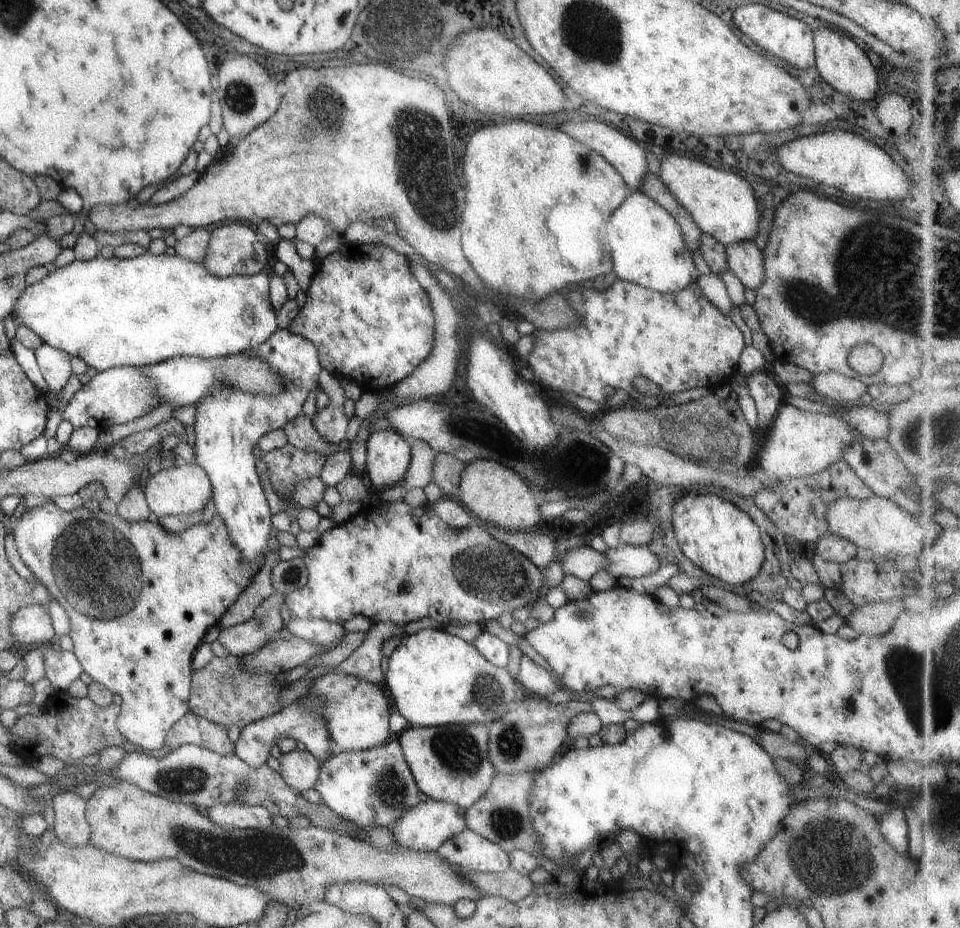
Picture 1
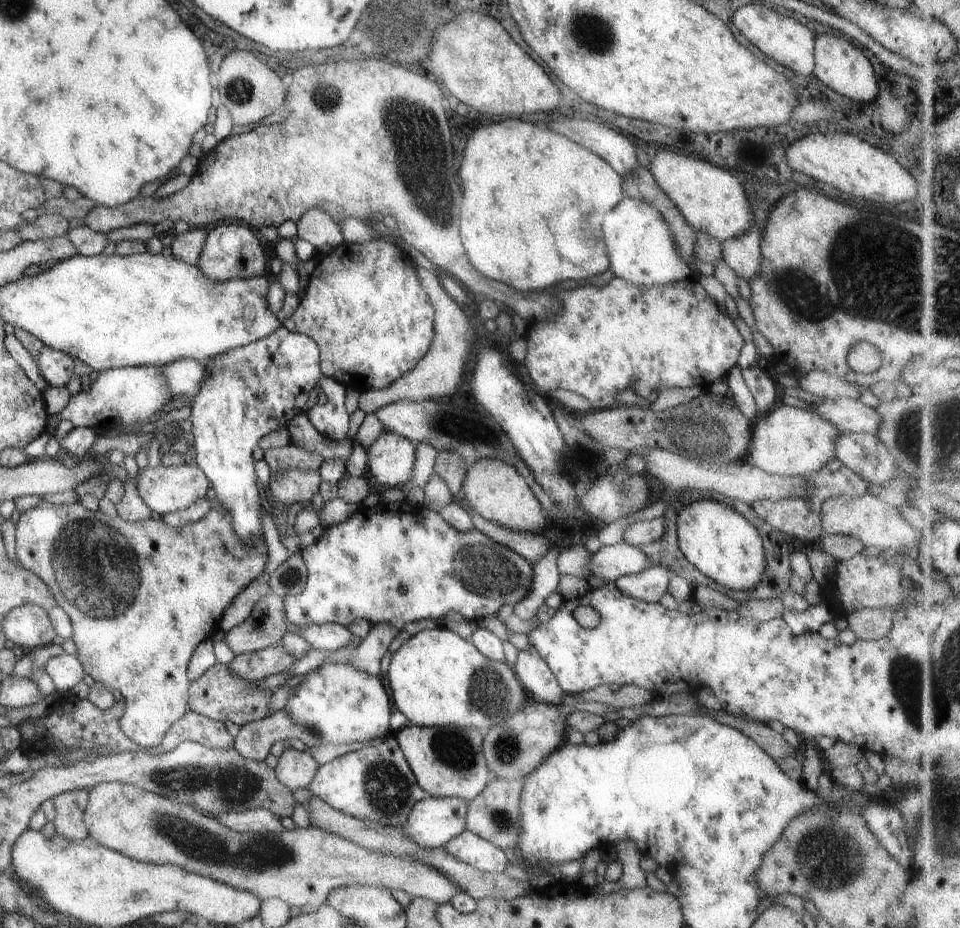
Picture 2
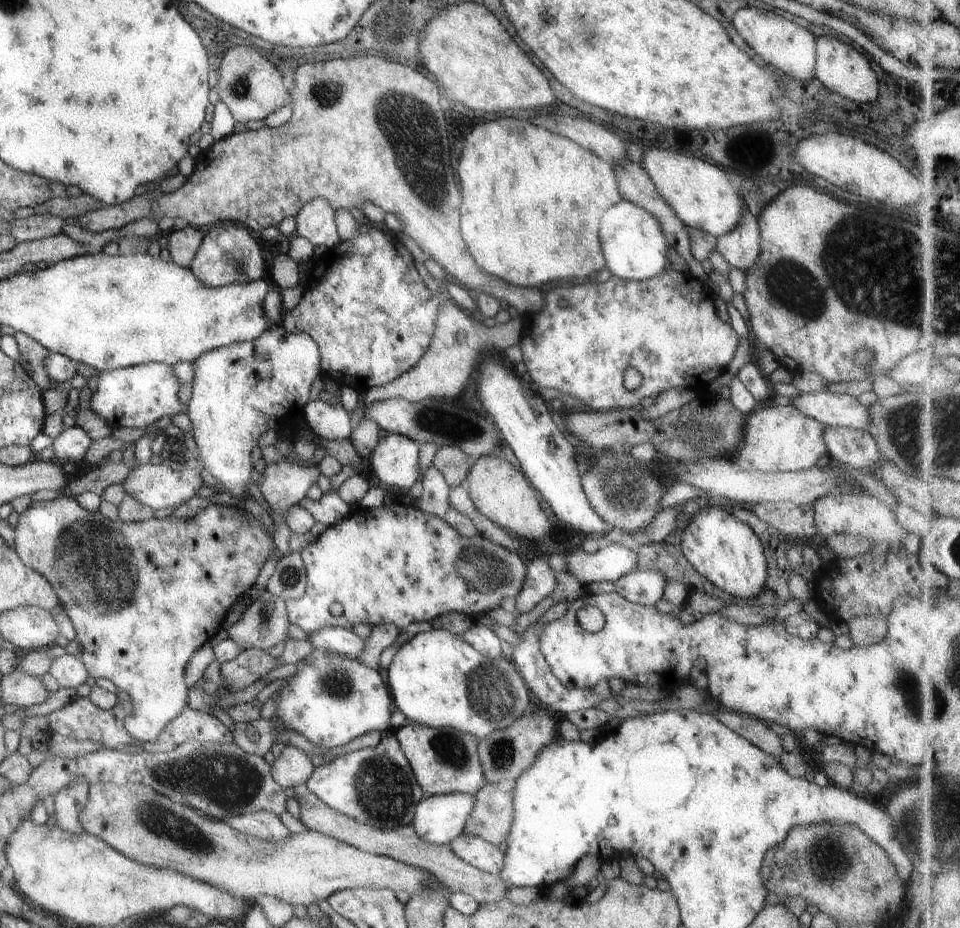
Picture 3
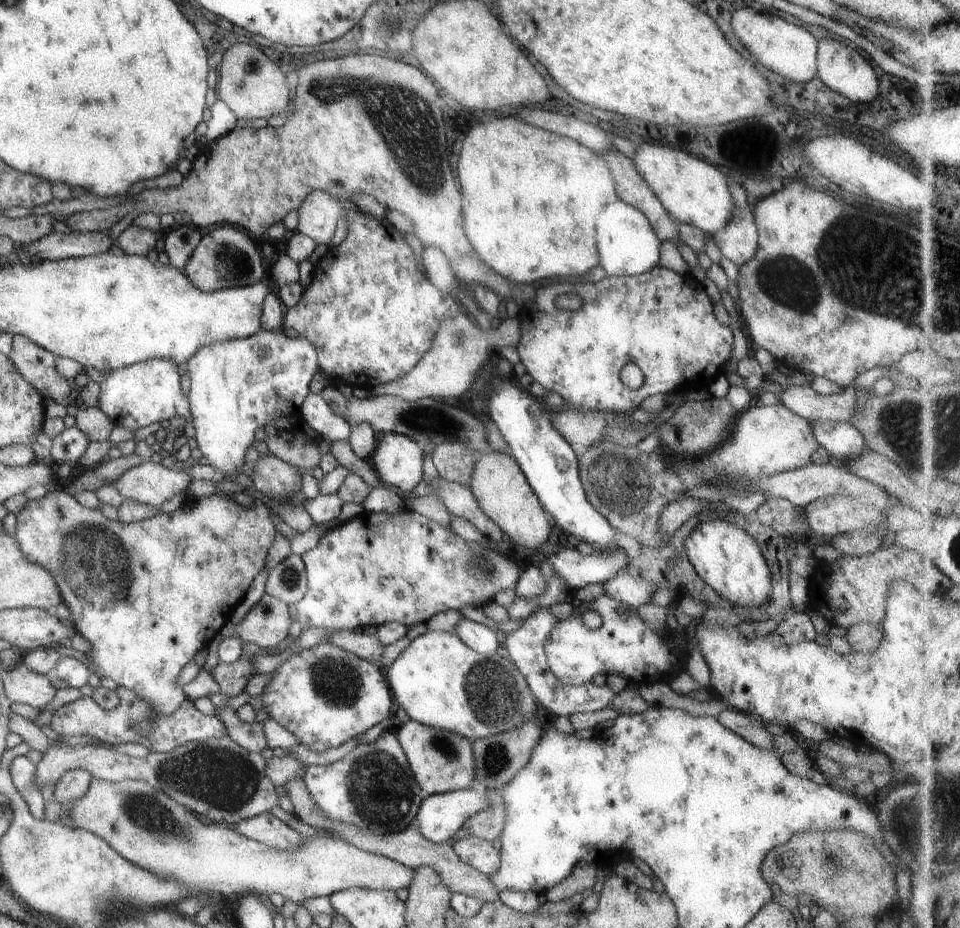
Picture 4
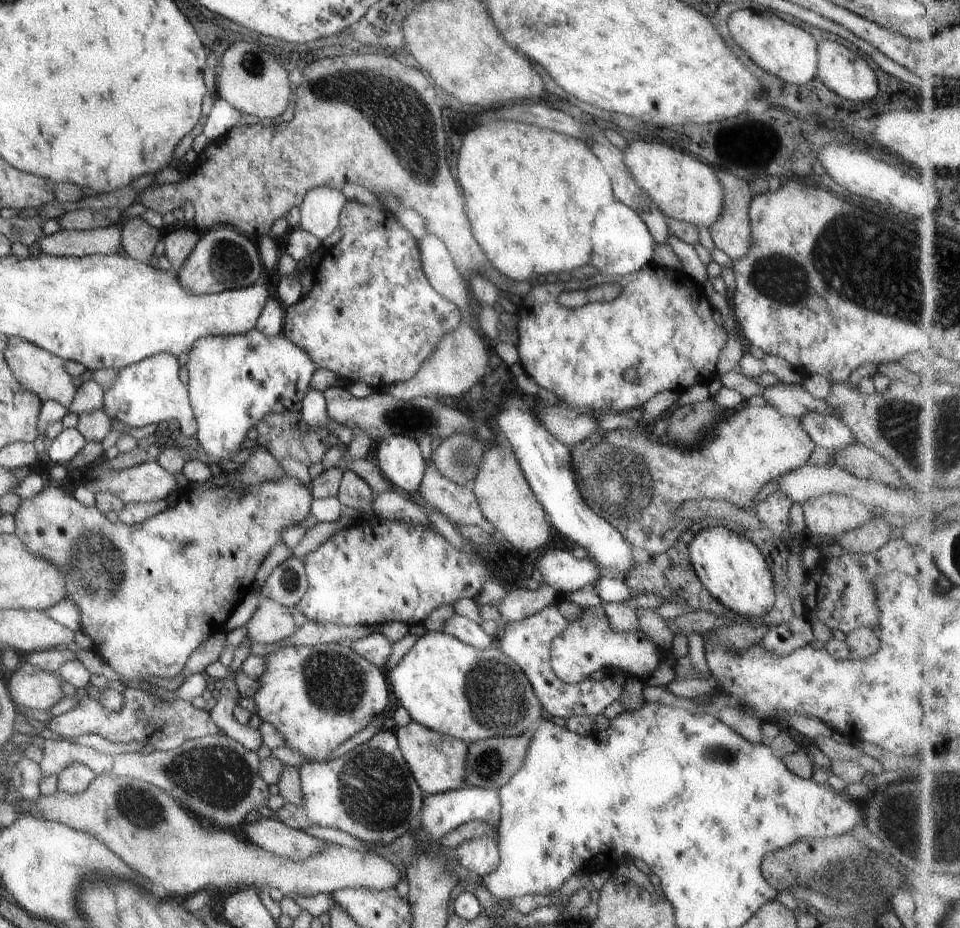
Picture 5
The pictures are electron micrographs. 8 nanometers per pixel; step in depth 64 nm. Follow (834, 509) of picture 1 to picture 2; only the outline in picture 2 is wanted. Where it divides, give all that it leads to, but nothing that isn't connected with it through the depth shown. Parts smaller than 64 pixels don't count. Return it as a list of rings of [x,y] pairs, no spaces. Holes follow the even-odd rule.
[[[833,496],[821,502],[821,530],[825,535],[843,535],[857,538],[865,547],[881,548],[913,548],[918,545],[923,532],[909,526],[899,514],[899,508],[886,503],[875,496]]]

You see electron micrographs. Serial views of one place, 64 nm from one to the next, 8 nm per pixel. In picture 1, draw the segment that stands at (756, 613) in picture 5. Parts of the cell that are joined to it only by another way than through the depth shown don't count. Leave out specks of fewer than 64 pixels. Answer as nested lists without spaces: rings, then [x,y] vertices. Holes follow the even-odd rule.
[[[711,490],[711,492],[683,494],[671,506],[671,522],[681,552],[685,555],[685,558],[701,568],[705,574],[717,578],[723,584],[728,584],[730,588],[745,584],[745,582],[749,582],[751,578],[757,576],[765,554],[761,538],[759,538],[759,530],[749,516],[741,512],[734,503],[719,498],[719,491]]]

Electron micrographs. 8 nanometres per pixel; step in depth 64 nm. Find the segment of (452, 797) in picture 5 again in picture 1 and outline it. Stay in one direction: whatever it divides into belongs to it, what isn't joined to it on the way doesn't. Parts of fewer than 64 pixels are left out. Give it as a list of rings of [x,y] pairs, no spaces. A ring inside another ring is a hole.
[[[427,799],[419,804],[411,806],[395,824],[391,830],[391,838],[401,849],[411,851],[436,851],[445,840],[449,840],[458,832],[466,828],[464,823],[464,812],[453,802],[441,802],[439,800]]]

